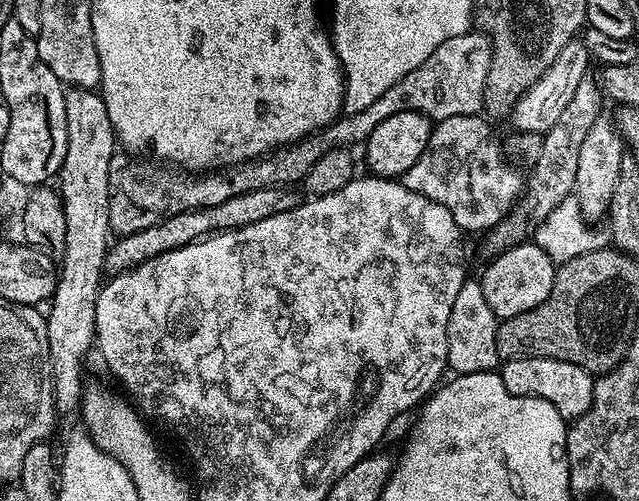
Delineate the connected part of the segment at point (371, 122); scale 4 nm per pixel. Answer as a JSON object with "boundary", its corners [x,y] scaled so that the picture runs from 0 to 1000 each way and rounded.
{"boundary":[[[737,62],[726,70],[707,72],[700,84],[689,86],[654,140],[642,144],[626,164],[601,182],[601,188],[595,190],[581,212],[567,222],[534,228],[509,257],[493,261],[484,273],[471,273],[468,281],[459,281],[440,301],[424,301],[396,321],[351,329],[346,337],[316,341],[305,349],[302,343],[280,341],[277,335],[261,333],[258,327],[243,325],[216,309],[180,303],[169,333],[169,425],[174,467],[182,473],[199,473],[203,465],[239,453],[243,445],[250,445],[257,437],[269,437],[269,429],[282,429],[288,421],[307,421],[319,413],[338,413],[338,405],[351,405],[369,389],[382,389],[382,381],[401,381],[413,369],[460,373],[465,361],[466,367],[477,363],[482,341],[488,341],[488,333],[495,333],[498,319],[513,301],[548,297],[551,289],[571,287],[576,269],[595,246],[612,230],[624,228],[626,222],[651,222],[682,246],[696,236],[712,236],[714,230],[746,232],[757,214],[761,162],[767,138],[767,76],[751,62]]]}

